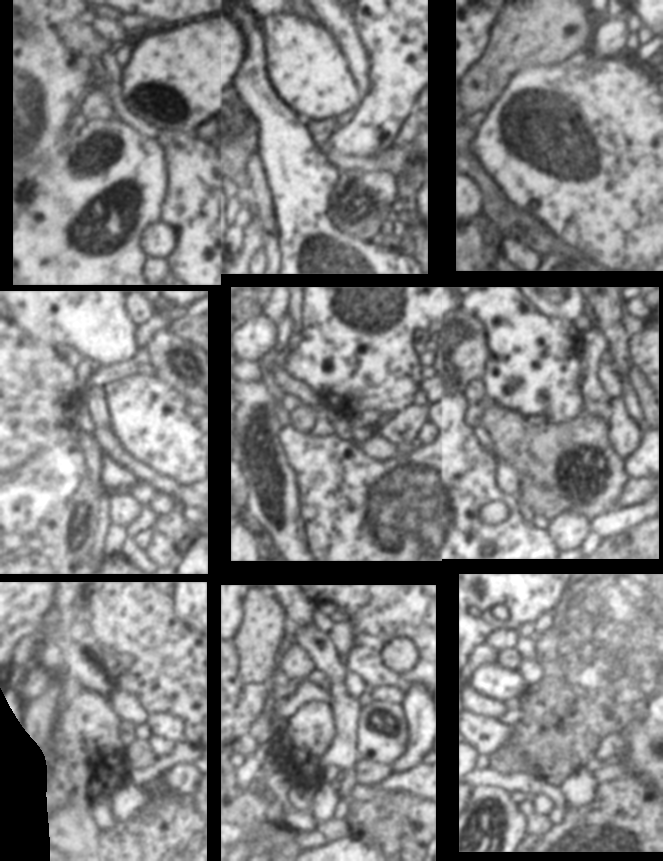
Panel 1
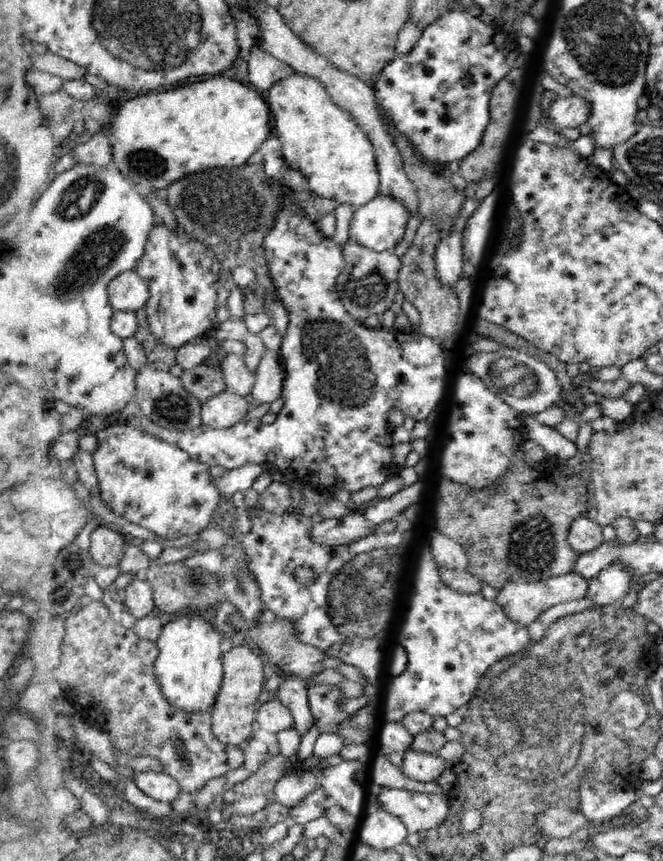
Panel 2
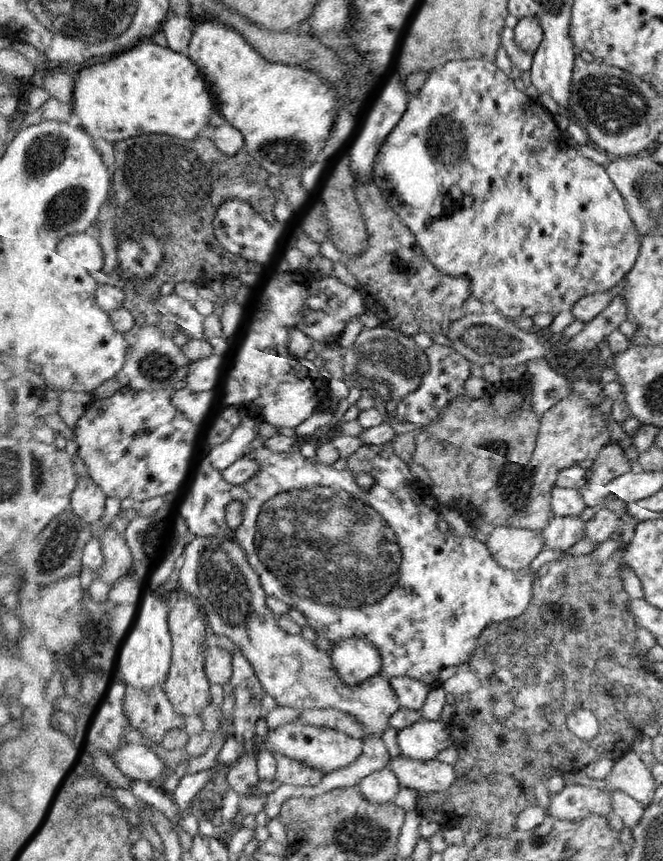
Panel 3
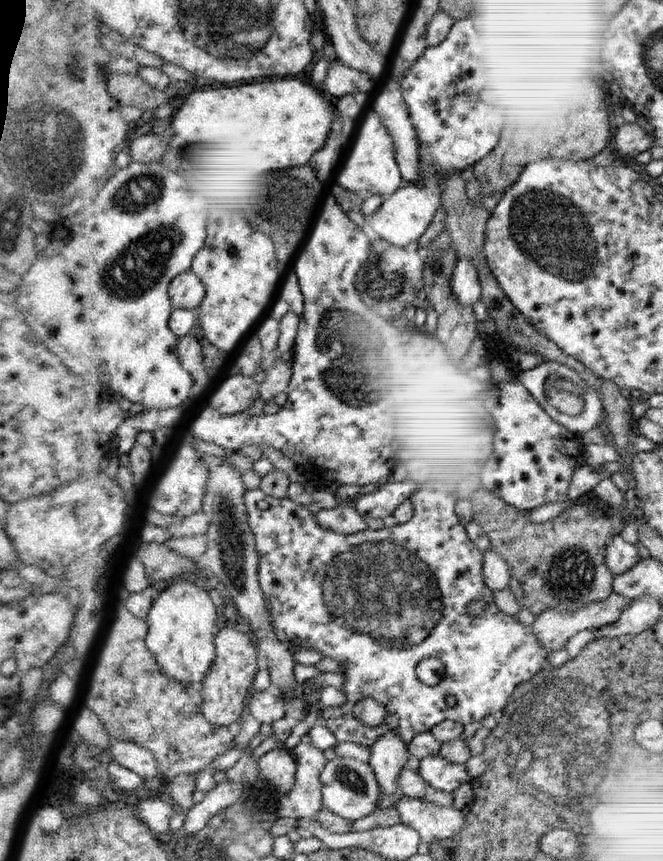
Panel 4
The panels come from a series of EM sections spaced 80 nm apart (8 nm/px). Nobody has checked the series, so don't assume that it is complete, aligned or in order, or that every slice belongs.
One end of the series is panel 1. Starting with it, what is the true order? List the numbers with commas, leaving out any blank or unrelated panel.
1, 4, 2, 3

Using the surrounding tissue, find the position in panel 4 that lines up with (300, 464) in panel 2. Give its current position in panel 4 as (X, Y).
(301, 452)

